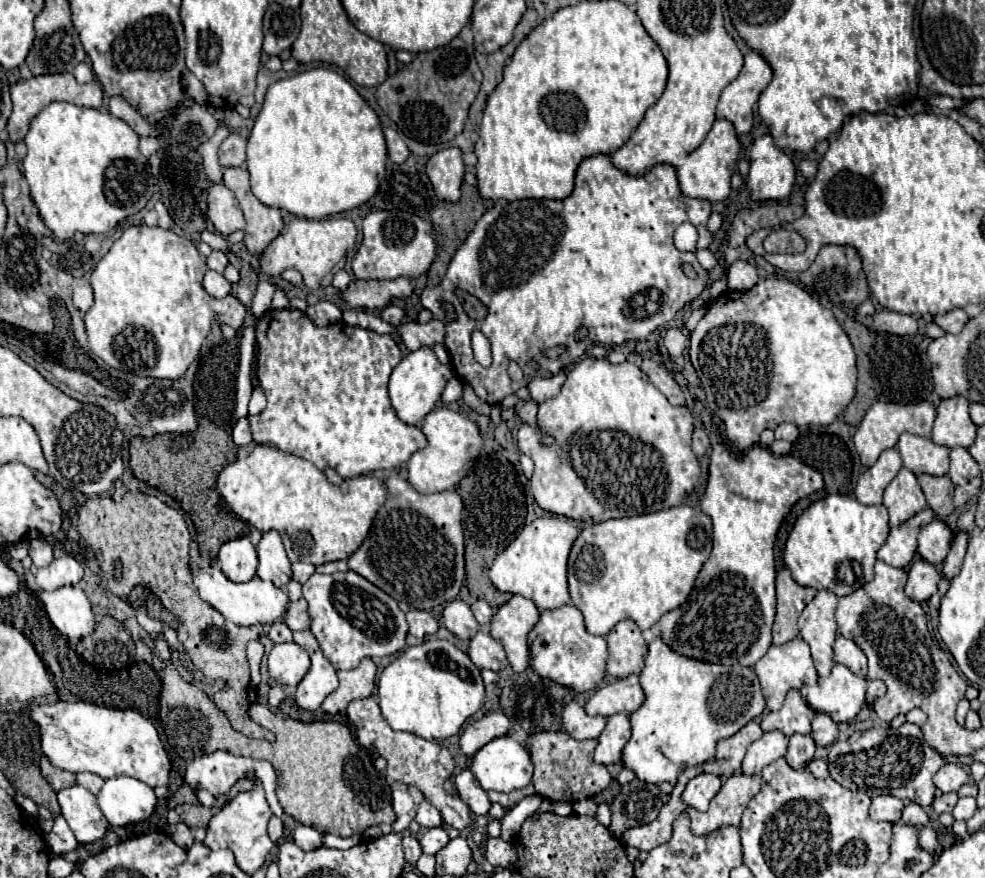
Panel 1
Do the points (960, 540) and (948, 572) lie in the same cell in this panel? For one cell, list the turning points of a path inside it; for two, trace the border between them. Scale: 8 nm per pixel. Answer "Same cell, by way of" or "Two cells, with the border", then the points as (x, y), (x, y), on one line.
Same cell, by way of (959, 556)

